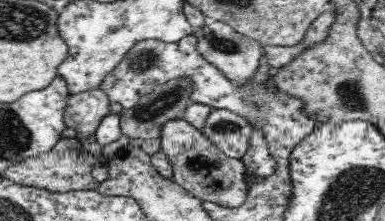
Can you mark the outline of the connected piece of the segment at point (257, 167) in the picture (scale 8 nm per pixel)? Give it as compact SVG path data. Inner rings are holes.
M252 127L250 137L249 151L241 161L246 167L247 176L252 180L264 180L267 176L274 174L277 164L267 150L266 140L255 127Z

